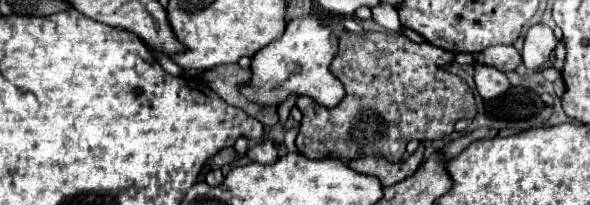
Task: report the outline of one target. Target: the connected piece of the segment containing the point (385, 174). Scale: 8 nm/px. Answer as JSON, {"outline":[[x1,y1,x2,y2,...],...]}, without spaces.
{"outline":[[416,152,406,160,406,162,398,162,398,164,392,164,384,158,356,158,356,160,350,160,348,166,360,174,368,174,368,176,376,176,380,180,382,186,392,186,408,176,412,176,418,166,422,164,422,158,418,160,416,158]]}

